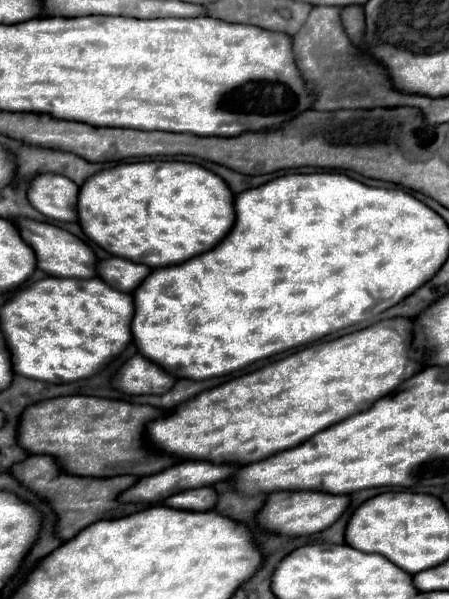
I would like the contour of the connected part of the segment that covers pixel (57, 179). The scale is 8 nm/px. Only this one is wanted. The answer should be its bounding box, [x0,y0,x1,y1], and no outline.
[28,174,78,222]

